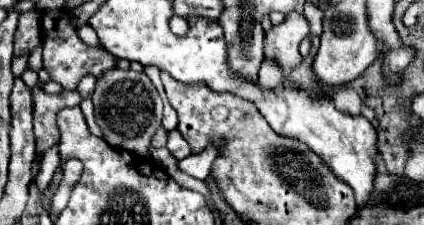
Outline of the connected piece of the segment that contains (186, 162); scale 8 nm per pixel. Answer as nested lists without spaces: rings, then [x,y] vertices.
[[[210,146],[210,148],[204,148],[198,154],[190,154],[188,158],[184,158],[184,160],[178,162],[178,168],[182,172],[198,178],[198,180],[206,180],[210,176],[210,168],[212,168],[212,164],[214,164],[214,160],[218,156],[216,150],[220,150],[220,148],[218,146],[216,148]]]

